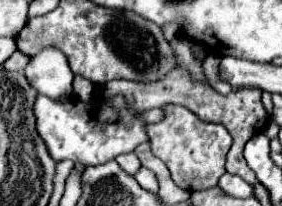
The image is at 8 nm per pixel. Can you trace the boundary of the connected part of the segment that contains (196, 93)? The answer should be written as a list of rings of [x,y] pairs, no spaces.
[[[170,71],[166,77],[154,81],[154,83],[138,83],[138,81],[126,81],[126,79],[116,79],[106,83],[102,89],[106,89],[106,93],[122,93],[126,97],[126,101],[130,101],[132,109],[138,111],[148,111],[152,107],[164,107],[164,105],[182,105],[186,109],[190,109],[194,115],[198,115],[202,121],[208,123],[220,123],[228,129],[228,133],[232,135],[232,147],[228,151],[228,163],[226,163],[226,171],[240,175],[246,183],[256,185],[258,179],[252,173],[252,169],[248,167],[248,163],[244,161],[244,145],[246,141],[260,133],[266,127],[266,111],[260,103],[260,89],[252,89],[252,87],[244,87],[244,89],[234,89],[228,95],[218,95],[208,83],[192,83],[190,75],[186,71]]]

